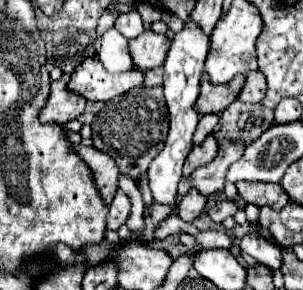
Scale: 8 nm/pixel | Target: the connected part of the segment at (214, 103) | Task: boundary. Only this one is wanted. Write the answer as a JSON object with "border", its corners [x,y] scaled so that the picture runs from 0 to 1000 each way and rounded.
{"border":[[[670,259],[663,272],[663,321],[644,348],[650,390],[736,390],[795,321],[795,300],[809,286],[809,259],[776,259],[762,286],[749,293],[703,293],[690,286],[690,266]]]}

